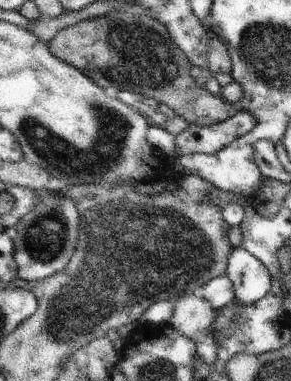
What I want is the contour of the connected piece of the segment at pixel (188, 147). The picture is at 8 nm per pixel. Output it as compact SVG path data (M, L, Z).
M239 111L234 117L211 126L189 124L182 133L175 136L177 156L218 153L231 141L247 134L255 123L254 116Z

